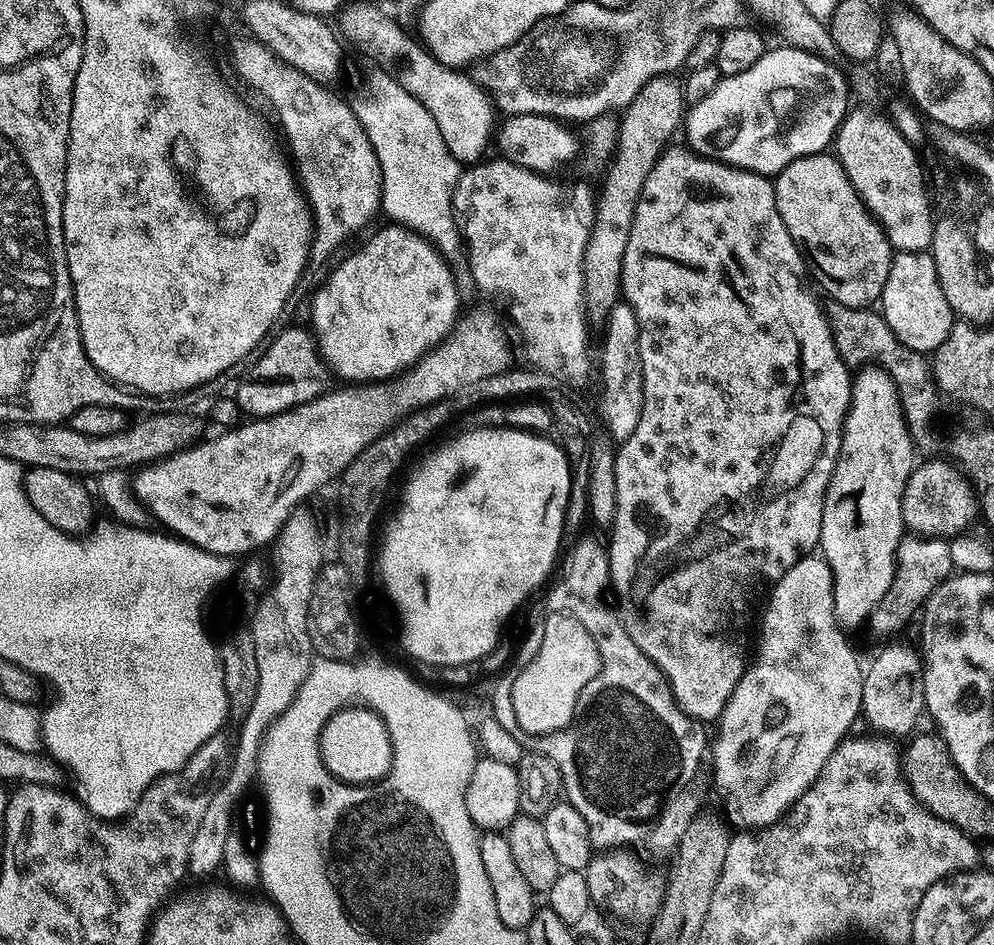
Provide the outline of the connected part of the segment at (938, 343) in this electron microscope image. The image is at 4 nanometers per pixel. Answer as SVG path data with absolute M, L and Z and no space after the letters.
M931 251L896 252L893 255L878 308L898 342L910 346L910 350L932 354L946 342L946 334L950 334L954 323L954 313L950 302L946 302L946 294L942 294Z

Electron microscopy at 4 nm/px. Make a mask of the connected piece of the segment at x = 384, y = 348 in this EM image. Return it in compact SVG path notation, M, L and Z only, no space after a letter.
M393 222L388 226L374 233L357 252L350 253L312 300L311 327L320 354L344 382L386 382L409 371L426 352L451 335L462 312L460 288L445 255L426 237Z

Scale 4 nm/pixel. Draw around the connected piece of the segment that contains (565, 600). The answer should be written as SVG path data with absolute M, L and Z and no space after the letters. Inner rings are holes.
M580 540L566 556L567 552L559 565L556 585L549 590L548 601L542 604L542 612L574 612L590 630L600 630L606 666L604 672L594 672L582 684L568 720L558 728L544 730L546 748L542 749L542 730L536 730L536 742L527 751L541 752L558 766L564 779L563 795L586 818L593 849L624 850L629 847L627 844L639 840L641 843L648 835L648 823L659 816L664 804L695 781L692 779L700 768L700 759L706 756L705 725L680 709L660 667L638 650L634 638L624 629L624 620L615 620L604 605L604 588L606 592L610 584L607 547L596 540Z

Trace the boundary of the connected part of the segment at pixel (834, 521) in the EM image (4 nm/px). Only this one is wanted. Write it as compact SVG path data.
M875 366L857 371L852 382L852 405L848 408L844 433L840 439L840 453L824 495L819 547L832 571L836 620L845 630L860 628L867 620L873 619L876 608L890 590L892 579L896 577L896 551L906 535L904 491L918 463L916 451L917 445L908 433L908 424L900 409L896 383L888 377L888 373Z

